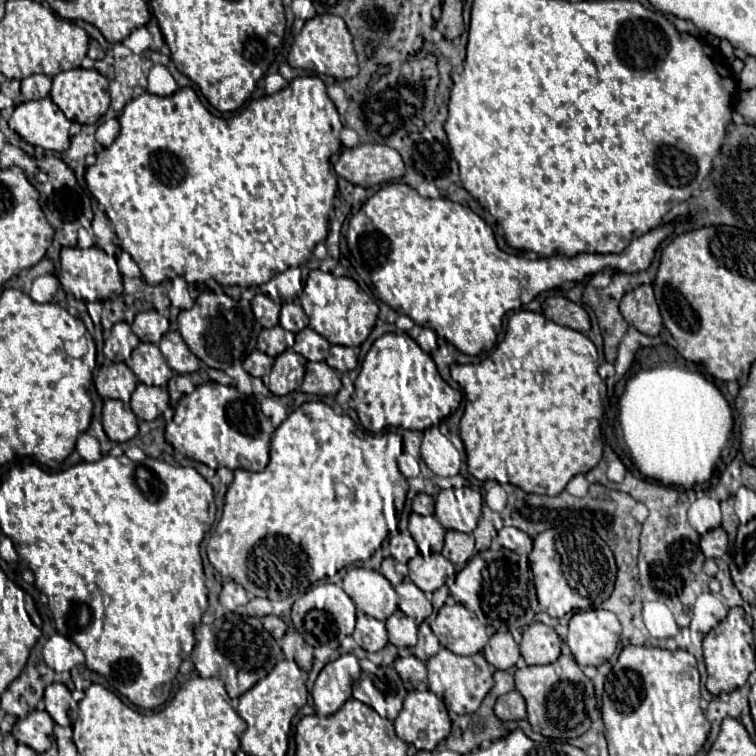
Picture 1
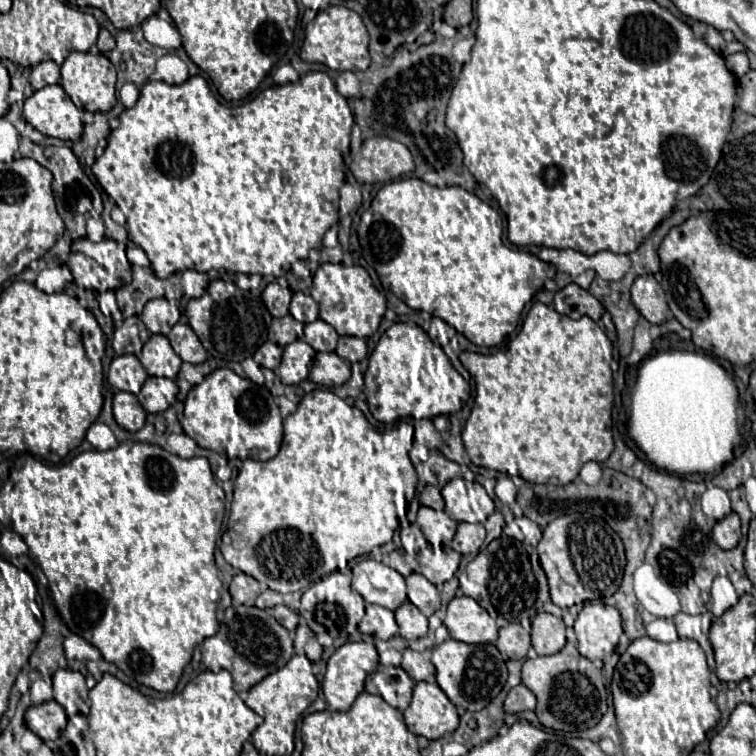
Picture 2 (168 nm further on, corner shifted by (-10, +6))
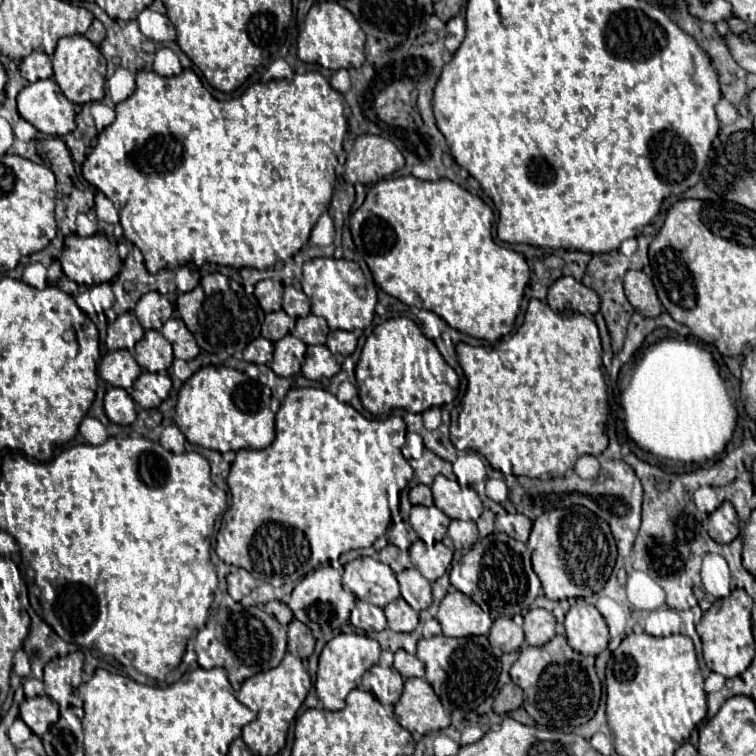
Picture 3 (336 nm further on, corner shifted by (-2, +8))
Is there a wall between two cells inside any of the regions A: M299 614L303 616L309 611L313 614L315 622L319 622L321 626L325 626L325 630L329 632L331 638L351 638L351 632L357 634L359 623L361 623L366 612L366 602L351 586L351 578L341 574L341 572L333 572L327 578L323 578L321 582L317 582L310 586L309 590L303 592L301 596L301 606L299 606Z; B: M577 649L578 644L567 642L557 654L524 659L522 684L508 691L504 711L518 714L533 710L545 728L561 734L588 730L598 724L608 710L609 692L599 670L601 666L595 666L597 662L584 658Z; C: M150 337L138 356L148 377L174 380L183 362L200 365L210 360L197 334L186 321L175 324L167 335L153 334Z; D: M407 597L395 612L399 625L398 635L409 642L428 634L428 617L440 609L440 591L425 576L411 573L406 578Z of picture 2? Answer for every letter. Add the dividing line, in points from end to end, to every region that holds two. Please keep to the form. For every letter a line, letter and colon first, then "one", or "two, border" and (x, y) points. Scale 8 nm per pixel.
A: one
B: two, border (522, 684), (535, 696), (535, 710)
C: two, border (166, 335), (172, 349), (182, 362)
D: two, border (408, 601), (418, 609), (427, 617)

